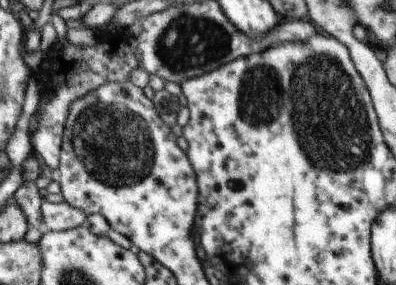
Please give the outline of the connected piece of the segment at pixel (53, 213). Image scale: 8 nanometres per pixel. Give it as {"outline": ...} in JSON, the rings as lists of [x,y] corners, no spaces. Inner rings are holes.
{"outline":[[[44,200],[41,204],[41,214],[50,231],[66,231],[87,225],[86,214],[65,201],[52,204]]]}

